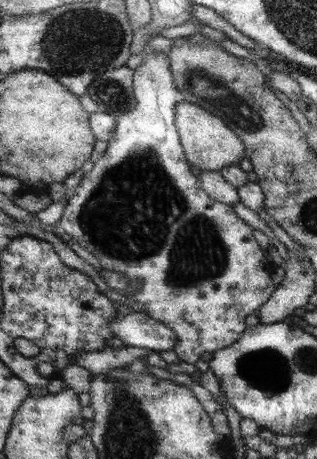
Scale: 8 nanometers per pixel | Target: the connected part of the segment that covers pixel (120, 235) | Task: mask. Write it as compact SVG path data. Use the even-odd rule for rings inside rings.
M148 49L144 54L146 59L144 59L142 66L136 69L134 77L135 93L138 99L137 108L117 118L117 128L115 128L113 139L109 140L104 155L94 164L93 169L83 176L83 181L77 185L76 192L70 196L69 203L64 208L58 222L58 227L66 237L73 241L74 245L79 245L92 253L104 269L116 271L129 279L133 290L129 296L127 294L127 298L135 300L137 305L141 305L153 319L164 322L175 331L178 335L178 343L173 351L177 353L180 360L193 364L201 359L201 353L208 352L213 355L217 350L231 347L233 343L243 337L248 328L245 319L251 313L259 313L261 307L271 299L277 289L278 285L273 281L273 271L276 266L269 258L266 258L266 250L253 238L253 227L241 220L231 205L209 196L203 190L199 176L197 177L191 171L193 164L187 160L186 149L183 148L182 137L176 125L176 108L182 98L170 68L169 56L162 52L153 54Z

